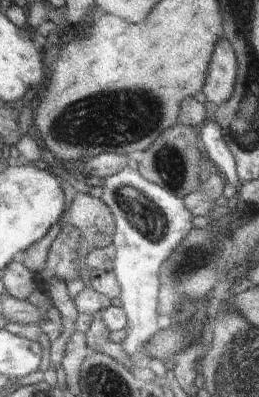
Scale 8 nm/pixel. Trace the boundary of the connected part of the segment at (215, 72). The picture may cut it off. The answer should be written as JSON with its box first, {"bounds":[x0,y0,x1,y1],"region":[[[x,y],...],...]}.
{"bounds":[201,38,239,108],"region":[[[220,38],[212,52],[206,80],[201,90],[210,108],[226,103],[233,96],[237,82],[239,62],[230,41]]]}

